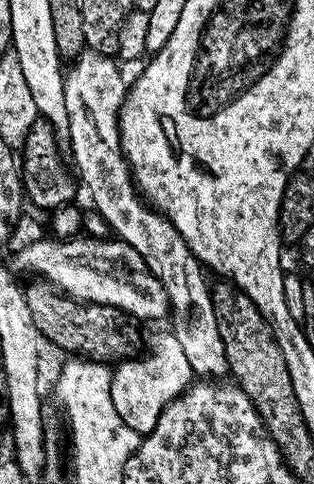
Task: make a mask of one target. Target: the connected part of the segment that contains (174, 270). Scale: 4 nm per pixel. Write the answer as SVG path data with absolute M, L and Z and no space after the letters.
M85 51L71 62L72 69L70 65L64 74L66 111L68 112L66 141L67 144L72 144L71 164L78 174L79 184L83 188L85 185L89 195L92 196L91 208L99 213L101 219L107 223L109 230L119 240L134 247L134 251L138 251L138 255L142 255L142 259L148 264L150 271L162 283L162 287L168 295L170 322L172 321L171 332L178 339L178 343L182 343L182 351L186 354L186 359L190 359L193 374L200 379L223 378L228 373L228 359L226 347L222 343L222 335L218 331L218 319L214 315L210 281L204 278L205 266L201 265L199 259L193 255L186 239L182 239L182 235L178 235L176 228L141 197L136 182L132 179L132 171L128 168L128 160L124 158L120 142L120 108L124 106L126 81L124 85L124 77L112 60L111 56L103 53Z

